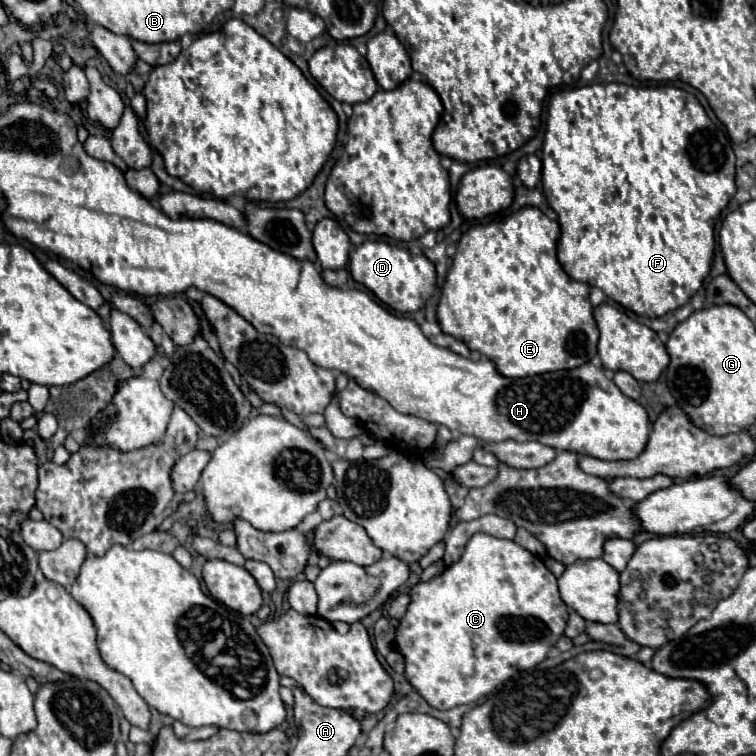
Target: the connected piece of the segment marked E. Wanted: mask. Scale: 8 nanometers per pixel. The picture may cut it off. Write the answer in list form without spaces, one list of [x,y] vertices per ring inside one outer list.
[[[532,206],[490,224],[471,227],[456,244],[454,264],[448,270],[438,302],[436,312],[442,332],[494,360],[500,374],[508,378],[572,370],[590,362],[598,352],[598,326],[592,314],[594,308],[588,300],[590,286],[572,280],[562,270],[556,256],[558,238],[560,224]]]

